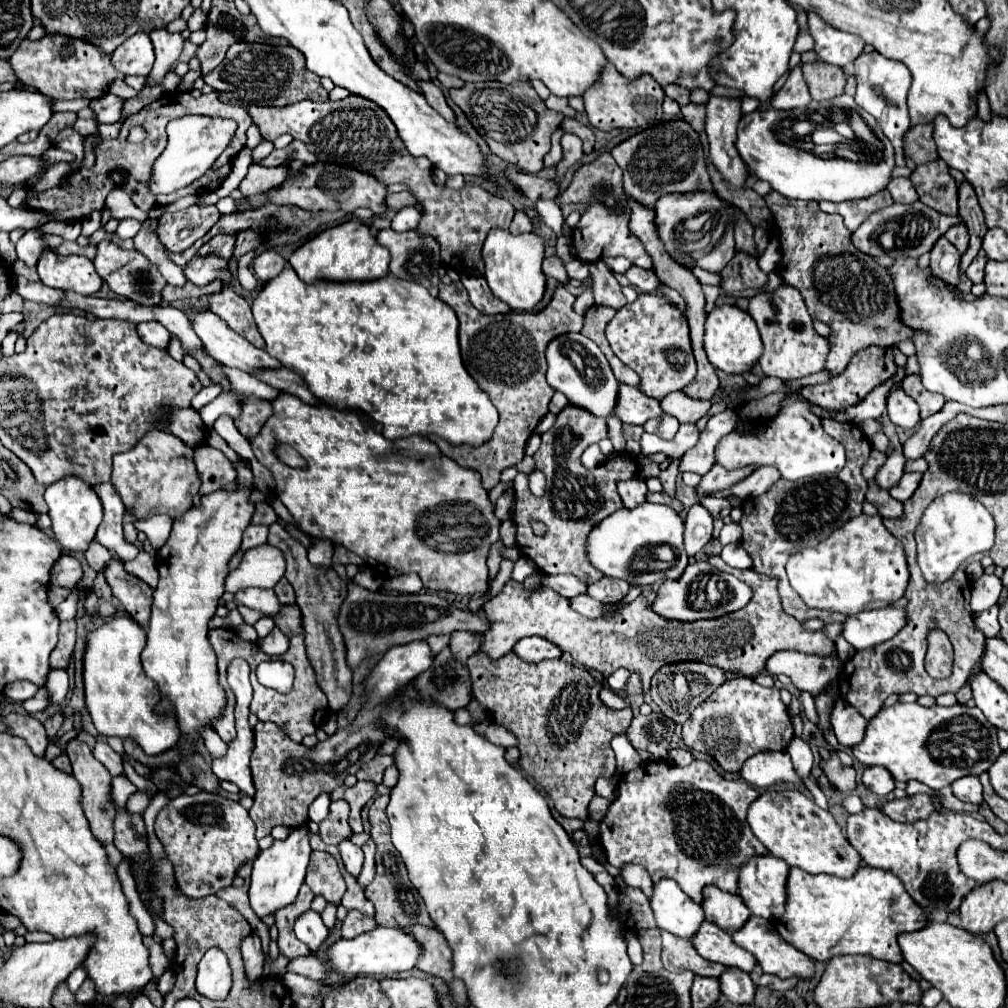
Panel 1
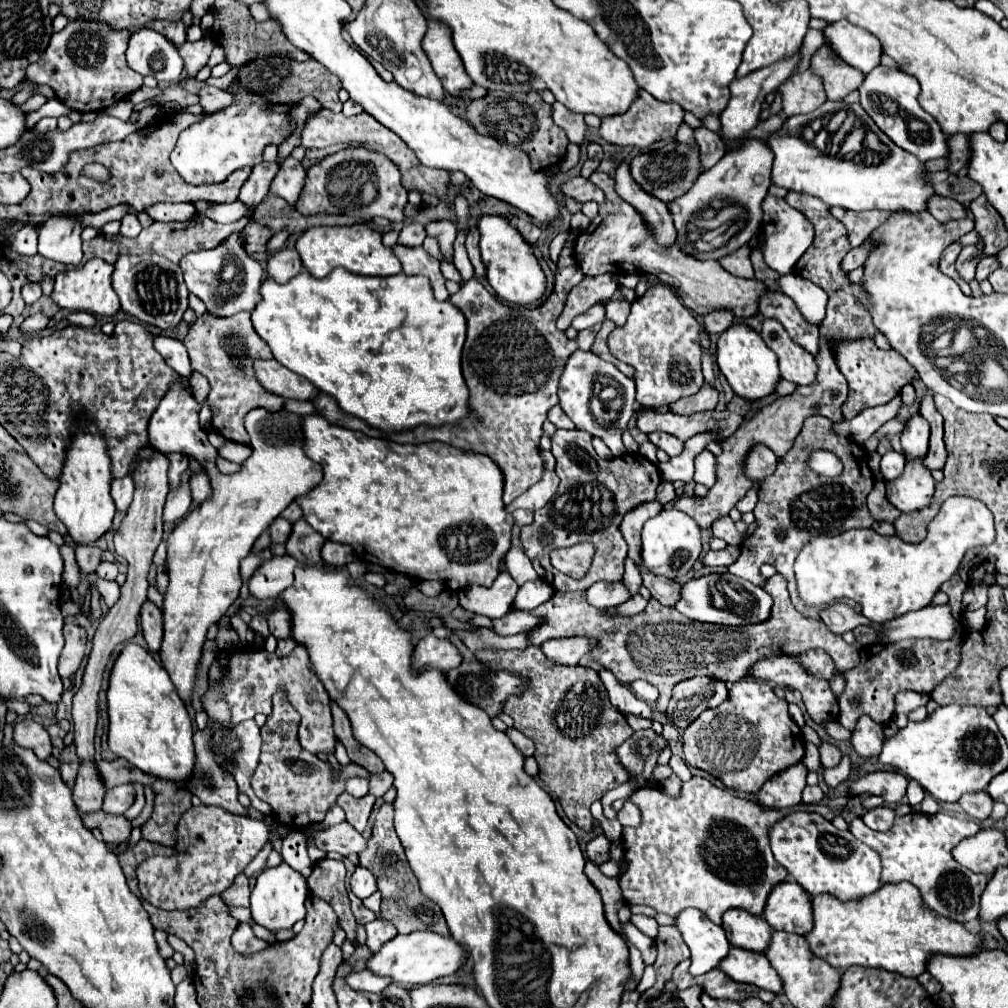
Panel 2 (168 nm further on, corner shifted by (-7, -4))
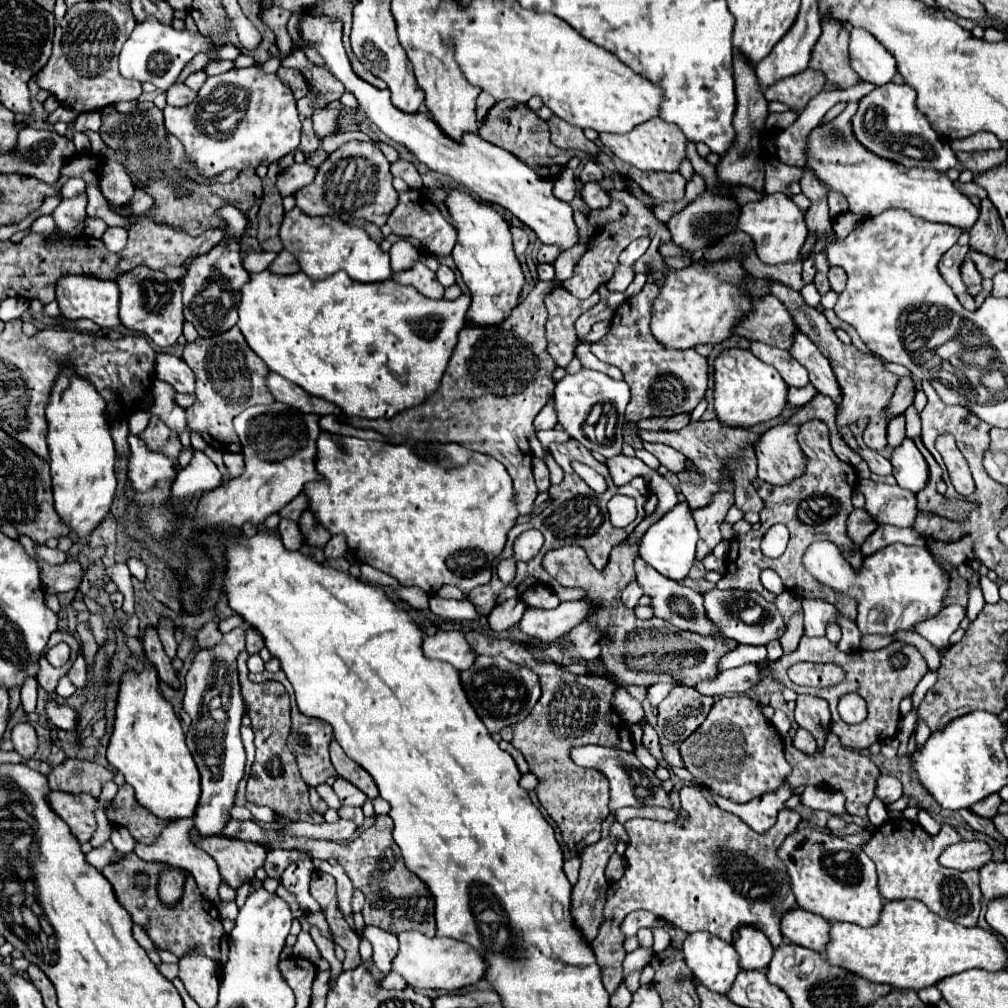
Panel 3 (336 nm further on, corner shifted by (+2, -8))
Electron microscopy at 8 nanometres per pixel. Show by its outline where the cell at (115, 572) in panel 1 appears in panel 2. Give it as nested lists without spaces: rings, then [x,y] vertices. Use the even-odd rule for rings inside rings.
[[[146,601],[142,611],[140,611],[140,619],[142,619],[142,633],[146,639],[146,645],[152,653],[160,651],[160,643],[162,643],[162,635],[164,635],[164,621],[162,621],[162,611]]]

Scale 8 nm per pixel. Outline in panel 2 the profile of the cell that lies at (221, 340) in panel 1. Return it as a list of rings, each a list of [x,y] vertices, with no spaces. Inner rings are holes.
[[[276,359],[270,361],[254,361],[254,371],[262,387],[274,395],[296,399],[296,401],[312,401],[320,395],[320,391],[304,377],[292,373]]]

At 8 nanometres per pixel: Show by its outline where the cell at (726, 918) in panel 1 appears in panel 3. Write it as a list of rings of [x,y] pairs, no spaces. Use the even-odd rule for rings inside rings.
[[[739,927],[733,947],[739,953],[741,969],[763,971],[773,957],[771,941],[755,927]]]

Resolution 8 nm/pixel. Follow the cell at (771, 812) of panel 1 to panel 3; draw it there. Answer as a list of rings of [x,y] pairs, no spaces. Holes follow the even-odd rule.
[[[805,827],[787,835],[777,855],[785,863],[791,891],[801,909],[821,915],[827,921],[847,921],[861,927],[869,927],[879,919],[885,899],[877,889],[875,863],[857,845],[833,837],[827,831]]]

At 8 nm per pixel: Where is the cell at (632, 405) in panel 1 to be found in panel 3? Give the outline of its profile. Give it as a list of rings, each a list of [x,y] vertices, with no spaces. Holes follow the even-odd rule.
[[[711,419],[711,421],[693,421],[687,427],[683,427],[681,431],[643,431],[637,429],[639,437],[643,441],[651,441],[651,443],[663,443],[663,445],[671,445],[673,449],[681,451],[685,457],[689,457],[693,461],[693,467],[699,469],[703,473],[705,483],[701,487],[689,485],[689,483],[681,483],[681,493],[685,495],[685,499],[689,501],[689,507],[703,507],[711,501],[711,495],[719,489],[719,469],[727,463],[729,469],[733,469],[733,481],[735,481],[735,505],[739,511],[747,513],[747,511],[759,511],[763,507],[763,501],[759,501],[759,495],[755,493],[753,487],[753,479],[757,477],[757,463],[755,463],[755,453],[753,447],[759,441],[759,435],[741,429],[741,427],[729,427],[725,423],[721,423],[719,419]]]

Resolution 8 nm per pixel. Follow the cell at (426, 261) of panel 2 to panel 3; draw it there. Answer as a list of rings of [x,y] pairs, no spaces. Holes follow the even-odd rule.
[[[419,261],[415,267],[411,267],[411,271],[401,271],[399,275],[393,275],[393,281],[401,283],[401,285],[413,285],[419,293],[423,293],[429,299],[441,299],[443,297],[443,285],[437,281],[435,273],[431,269],[427,269],[423,265],[423,261]]]

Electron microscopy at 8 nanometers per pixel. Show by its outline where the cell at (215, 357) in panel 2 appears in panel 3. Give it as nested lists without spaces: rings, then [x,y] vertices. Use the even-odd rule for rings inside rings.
[[[237,325],[221,335],[213,335],[207,339],[199,337],[197,341],[185,343],[183,361],[195,373],[197,395],[197,401],[187,409],[189,429],[199,431],[207,445],[217,451],[239,453],[241,443],[233,429],[233,417],[251,405],[267,405],[275,401],[265,385],[265,377],[269,373],[267,365],[255,355],[255,351],[251,351]]]

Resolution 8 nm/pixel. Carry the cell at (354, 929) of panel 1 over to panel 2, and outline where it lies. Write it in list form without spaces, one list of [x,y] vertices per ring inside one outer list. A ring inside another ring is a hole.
[[[374,919],[372,923],[366,923],[368,925],[368,949],[378,953],[382,949],[384,943],[388,943],[390,939],[394,939],[398,935],[396,927],[384,919]]]

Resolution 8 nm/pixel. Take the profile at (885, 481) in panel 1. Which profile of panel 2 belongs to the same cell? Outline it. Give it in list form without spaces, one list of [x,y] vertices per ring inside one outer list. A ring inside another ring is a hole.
[[[888,451],[888,453],[882,455],[882,475],[886,477],[886,481],[900,477],[902,471],[904,471],[904,465],[906,465],[906,459],[904,459],[902,453]]]

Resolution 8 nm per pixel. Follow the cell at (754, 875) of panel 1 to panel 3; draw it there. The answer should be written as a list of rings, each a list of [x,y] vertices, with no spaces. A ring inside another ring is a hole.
[[[799,907],[791,909],[791,913],[783,915],[781,919],[781,933],[787,941],[819,953],[823,953],[823,947],[827,943],[829,927],[831,925],[827,919],[815,913],[807,913]]]

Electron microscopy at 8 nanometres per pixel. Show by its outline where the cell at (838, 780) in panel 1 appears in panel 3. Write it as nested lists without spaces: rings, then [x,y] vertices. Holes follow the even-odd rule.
[[[797,729],[797,735],[795,735],[793,745],[795,745],[797,749],[801,749],[803,753],[807,753],[807,755],[815,755],[815,753],[817,753],[817,743],[815,743],[815,739],[811,737],[811,733],[805,731],[805,729]]]

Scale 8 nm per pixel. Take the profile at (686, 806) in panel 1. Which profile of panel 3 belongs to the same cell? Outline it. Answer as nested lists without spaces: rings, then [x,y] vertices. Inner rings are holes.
[[[695,785],[681,787],[681,805],[683,805],[683,811],[687,813],[685,819],[677,819],[671,823],[653,821],[653,819],[631,819],[625,823],[625,831],[629,835],[627,851],[623,855],[625,875],[607,889],[605,921],[599,929],[597,939],[591,941],[591,947],[597,955],[597,963],[603,973],[603,985],[609,993],[613,993],[621,981],[621,963],[627,955],[625,949],[621,947],[625,937],[619,931],[619,923],[623,921],[627,913],[635,909],[651,911],[657,917],[665,919],[667,923],[683,929],[685,933],[709,931],[711,935],[717,935],[719,939],[727,943],[731,943],[733,929],[741,925],[751,925],[763,931],[775,947],[783,941],[783,935],[779,931],[779,919],[785,911],[795,907],[795,897],[791,893],[785,867],[777,859],[775,851],[783,843],[783,839],[797,829],[797,823],[801,821],[801,817],[791,809],[783,809],[779,811],[777,823],[769,831],[757,833],[747,823],[743,823],[737,815],[719,809],[715,803],[709,803],[705,795],[701,793],[701,789]]]

